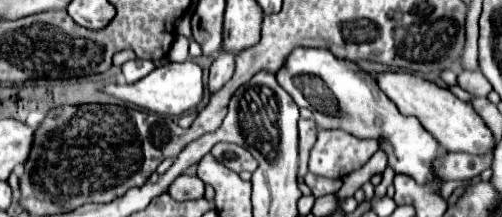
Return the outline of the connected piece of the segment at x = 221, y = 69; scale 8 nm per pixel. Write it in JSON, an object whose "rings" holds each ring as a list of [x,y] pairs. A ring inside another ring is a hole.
{"rings":[[[222,51],[222,53],[214,59],[214,63],[212,63],[212,67],[210,67],[210,81],[208,81],[212,93],[218,91],[218,89],[232,77],[232,73],[234,73],[234,57],[236,57],[234,53]]]}

